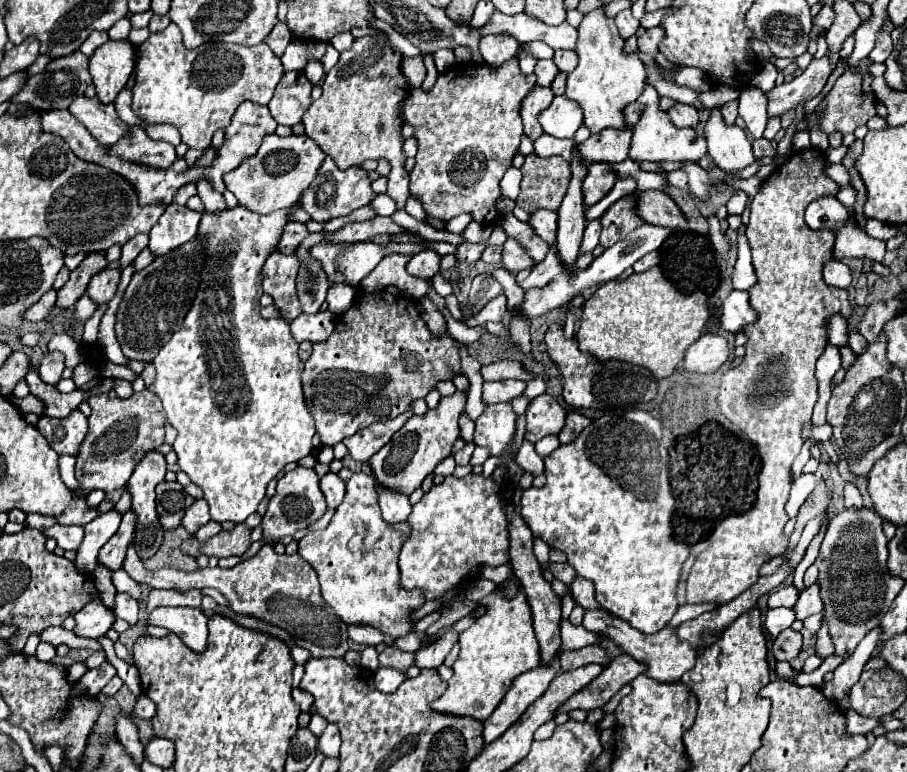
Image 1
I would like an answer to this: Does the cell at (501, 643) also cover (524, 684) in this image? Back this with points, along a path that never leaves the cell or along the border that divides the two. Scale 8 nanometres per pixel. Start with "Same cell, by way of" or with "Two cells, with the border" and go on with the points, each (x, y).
Two cells, with the border (494, 710), (502, 701), (510, 686), (513, 686), (514, 680), (520, 674), (525, 674), (537, 668), (540, 663)

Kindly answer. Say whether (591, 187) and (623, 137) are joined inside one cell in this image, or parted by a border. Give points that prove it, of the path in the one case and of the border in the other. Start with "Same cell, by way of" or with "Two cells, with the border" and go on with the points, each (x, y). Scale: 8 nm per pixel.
Two cells, with the border (587, 167), (600, 162), (610, 163), (611, 165)

